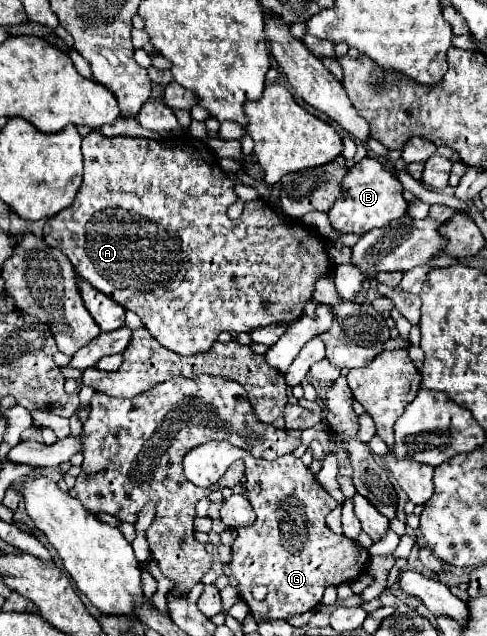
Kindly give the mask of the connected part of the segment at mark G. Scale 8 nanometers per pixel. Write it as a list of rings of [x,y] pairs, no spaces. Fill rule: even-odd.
[[[210,441],[206,445],[200,445],[192,449],[184,457],[184,473],[186,477],[200,487],[210,487],[210,483],[216,483],[223,474],[225,469],[238,459],[244,461],[244,489],[248,491],[246,499],[250,501],[256,521],[248,527],[238,527],[238,537],[232,545],[232,561],[230,569],[232,575],[240,583],[240,593],[244,603],[250,607],[250,613],[254,619],[270,617],[270,619],[288,619],[292,615],[300,615],[306,611],[312,611],[320,599],[322,593],[328,585],[340,585],[340,583],[352,583],[356,581],[368,563],[368,551],[360,547],[360,543],[336,535],[332,529],[326,525],[326,515],[336,507],[334,497],[316,481],[312,471],[302,463],[302,459],[296,459],[294,455],[284,455],[274,461],[266,459],[254,459],[250,453],[238,447],[232,447],[228,441]],[[254,585],[266,585],[268,595],[264,601],[256,601],[252,597],[252,587]]]

